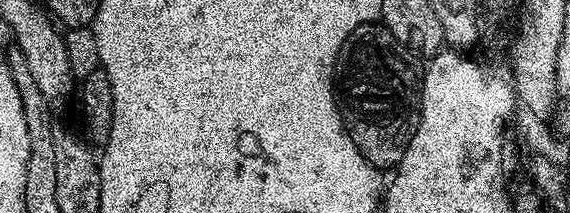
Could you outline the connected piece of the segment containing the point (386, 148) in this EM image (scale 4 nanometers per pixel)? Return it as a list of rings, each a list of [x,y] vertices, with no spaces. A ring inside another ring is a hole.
[[[368,23],[357,27],[341,47],[339,59],[335,63],[335,88],[339,103],[339,113],[353,143],[365,155],[370,165],[380,171],[398,166],[399,160],[407,150],[415,126],[419,123],[419,110],[423,103],[423,74],[420,58],[402,45],[382,23]]]

